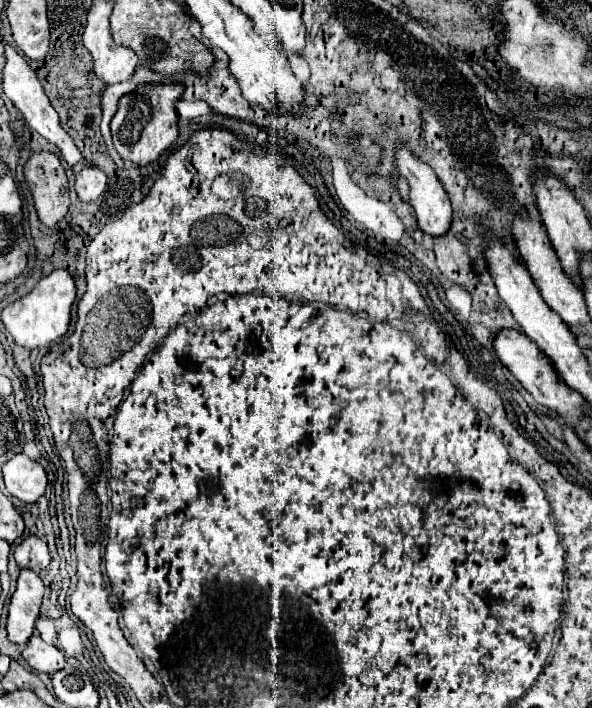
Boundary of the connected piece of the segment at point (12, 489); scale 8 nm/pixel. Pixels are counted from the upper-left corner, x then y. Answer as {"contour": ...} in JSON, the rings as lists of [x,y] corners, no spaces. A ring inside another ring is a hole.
{"contour":[[[18,453],[4,465],[4,485],[6,491],[20,501],[36,503],[46,491],[48,475],[38,461]]]}

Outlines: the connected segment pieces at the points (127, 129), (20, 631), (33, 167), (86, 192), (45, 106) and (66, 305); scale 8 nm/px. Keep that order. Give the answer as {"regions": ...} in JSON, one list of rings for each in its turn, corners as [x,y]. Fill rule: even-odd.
{"regions":[[[[146,85],[120,99],[118,113],[114,115],[110,127],[114,147],[122,155],[122,159],[132,161],[136,167],[146,167],[148,163],[154,163],[162,155],[162,151],[176,145],[178,141],[176,101],[182,97],[182,93],[184,93],[182,85]]],[[[22,569],[18,577],[18,587],[10,599],[8,613],[8,639],[18,647],[24,647],[28,637],[34,633],[34,623],[38,617],[38,609],[42,605],[44,583],[38,573],[30,569]]],[[[50,151],[30,153],[24,165],[24,179],[40,221],[46,227],[58,225],[70,205],[68,179],[60,159]]],[[[84,167],[74,181],[74,189],[80,201],[94,201],[106,189],[106,175],[98,167]]],[[[6,45],[4,53],[6,53],[6,67],[4,67],[4,71],[2,71],[2,89],[4,89],[6,97],[8,97],[8,99],[14,103],[14,107],[24,115],[24,119],[26,119],[26,123],[28,123],[30,129],[34,129],[36,133],[40,133],[42,137],[46,137],[50,143],[54,143],[54,145],[60,149],[64,161],[66,161],[70,167],[76,165],[78,161],[82,161],[82,155],[80,155],[80,151],[74,147],[74,141],[72,141],[72,139],[68,137],[68,133],[60,127],[60,123],[58,123],[58,113],[56,113],[54,107],[50,105],[50,101],[48,101],[48,97],[46,97],[46,93],[44,93],[44,89],[42,89],[42,85],[40,85],[40,81],[38,81],[38,77],[36,77],[36,73],[34,73],[34,69],[32,69],[32,67],[26,63],[26,59],[24,59],[16,49],[12,49],[10,45]]],[[[54,269],[50,275],[42,277],[28,295],[4,307],[2,323],[20,347],[38,349],[52,343],[54,339],[62,337],[68,331],[74,299],[76,299],[76,285],[74,285],[72,275],[64,269]]]]}

